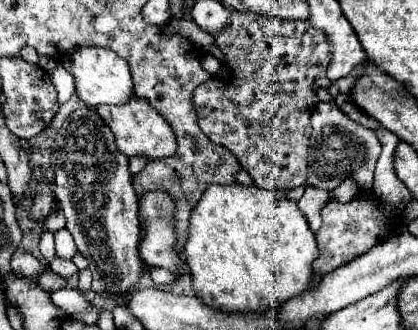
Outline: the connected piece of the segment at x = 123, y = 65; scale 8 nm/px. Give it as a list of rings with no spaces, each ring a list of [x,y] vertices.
[[[84,46],[72,50],[72,54],[62,62],[74,74],[76,80],[76,94],[82,102],[96,108],[100,104],[124,104],[134,96],[134,84],[130,76],[130,66],[112,50]]]

